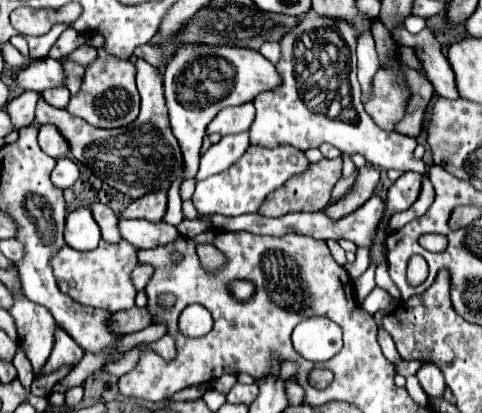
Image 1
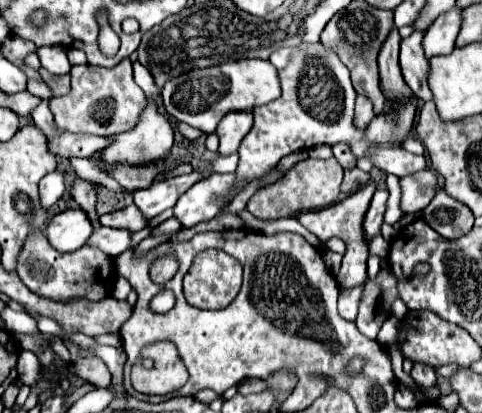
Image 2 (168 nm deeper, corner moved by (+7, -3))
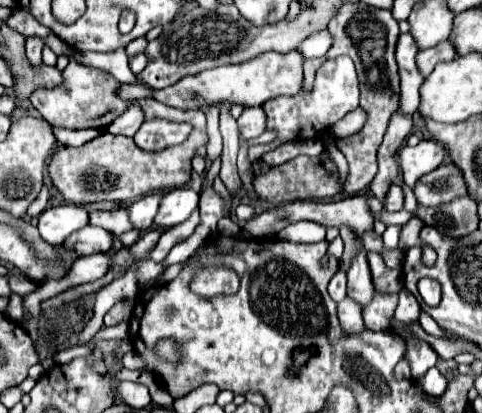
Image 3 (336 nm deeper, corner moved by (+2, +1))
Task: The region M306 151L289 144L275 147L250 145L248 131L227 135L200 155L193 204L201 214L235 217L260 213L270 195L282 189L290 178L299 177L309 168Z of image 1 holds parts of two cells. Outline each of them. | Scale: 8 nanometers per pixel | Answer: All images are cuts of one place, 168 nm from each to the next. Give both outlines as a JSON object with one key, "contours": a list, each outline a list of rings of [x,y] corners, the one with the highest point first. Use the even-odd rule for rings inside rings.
{"contours":[[[[248,131],[223,136],[218,144],[213,144],[206,152],[201,153],[195,180],[204,180],[213,174],[224,172],[236,159],[241,158],[249,145]]],[[[289,144],[275,147],[249,145],[241,158],[236,159],[231,167],[204,180],[196,182],[192,195],[193,204],[201,214],[217,214],[223,217],[235,217],[248,213],[260,213],[262,205],[270,195],[282,189],[290,178],[299,177],[309,168],[306,151]]]]}

